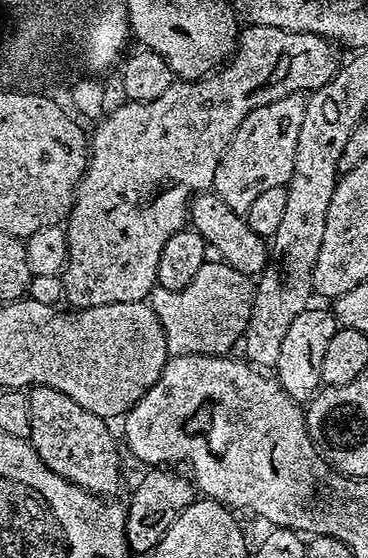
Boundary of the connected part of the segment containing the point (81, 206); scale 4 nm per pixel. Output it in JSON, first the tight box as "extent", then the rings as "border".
{"extent":[62,24,338,309],"border":[[[248,24],[241,27],[240,36],[236,39],[236,50],[228,57],[226,63],[217,68],[215,72],[201,76],[198,80],[177,79],[169,88],[158,94],[150,102],[138,102],[130,100],[120,102],[120,105],[99,121],[96,133],[90,136],[90,151],[88,153],[88,169],[84,171],[84,176],[80,184],[76,187],[76,197],[72,200],[72,209],[68,212],[66,221],[66,231],[68,234],[68,262],[64,265],[62,279],[64,282],[64,300],[73,309],[93,308],[94,306],[110,306],[114,302],[138,302],[147,301],[152,294],[153,288],[157,287],[156,275],[158,274],[158,258],[162,258],[162,249],[166,247],[166,242],[178,230],[182,230],[189,223],[188,205],[192,202],[192,197],[211,189],[214,182],[214,170],[218,170],[218,162],[230,146],[238,126],[242,126],[242,118],[252,108],[257,108],[270,102],[278,102],[278,98],[283,96],[294,96],[297,94],[311,94],[326,86],[330,78],[334,78],[338,67],[336,60],[337,49],[333,41],[324,40],[318,34],[309,32],[291,32],[282,30],[278,26],[262,26],[261,24]]]}

